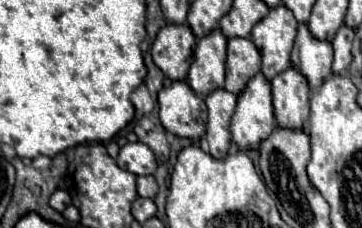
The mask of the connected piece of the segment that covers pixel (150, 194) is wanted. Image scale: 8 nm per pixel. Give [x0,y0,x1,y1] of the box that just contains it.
[137,175,157,199]

